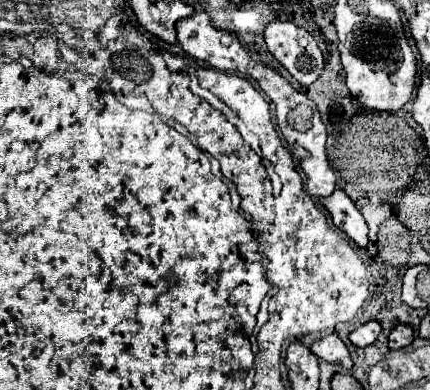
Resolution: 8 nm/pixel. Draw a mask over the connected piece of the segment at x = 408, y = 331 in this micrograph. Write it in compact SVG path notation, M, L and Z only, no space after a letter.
M402 323L402 325L398 325L398 327L390 333L388 341L390 341L390 343L388 343L390 349L402 349L402 347L408 347L408 345L414 341L414 329L412 329L410 325Z

